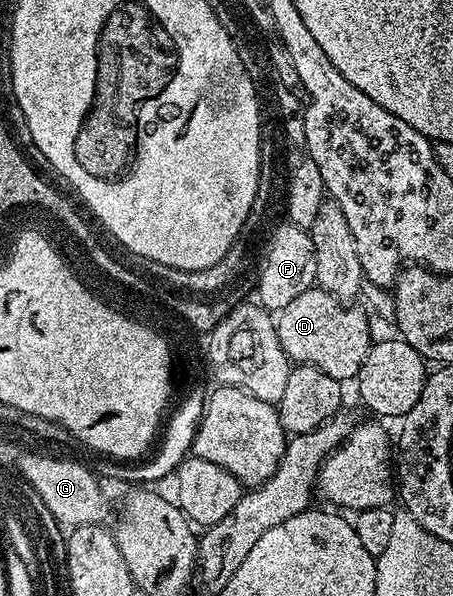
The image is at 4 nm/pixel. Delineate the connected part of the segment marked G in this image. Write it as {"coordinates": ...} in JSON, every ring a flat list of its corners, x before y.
{"coordinates":[[35,454,18,468,24,476,25,484,41,496,53,518,63,526,80,524,99,524,103,516,103,492,95,481,95,476,83,464,75,460,58,460,55,456]]}

